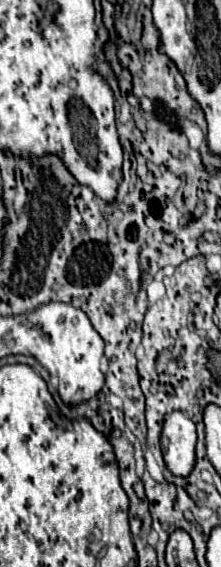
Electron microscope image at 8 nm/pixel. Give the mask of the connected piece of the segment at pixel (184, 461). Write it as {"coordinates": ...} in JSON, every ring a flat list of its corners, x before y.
{"coordinates":[[173,412,165,418,161,434,161,450,165,466,175,476,189,476,195,466,195,424,183,412]]}

